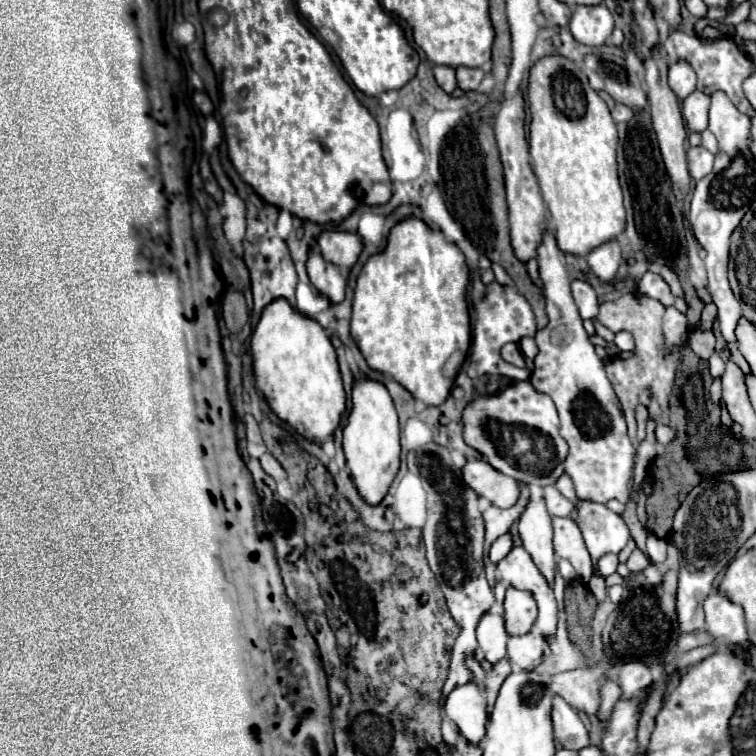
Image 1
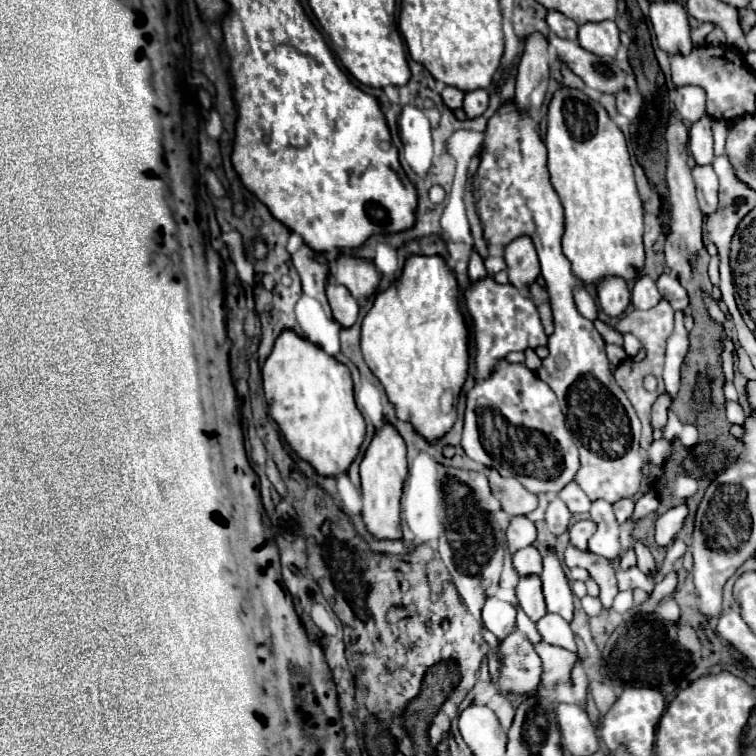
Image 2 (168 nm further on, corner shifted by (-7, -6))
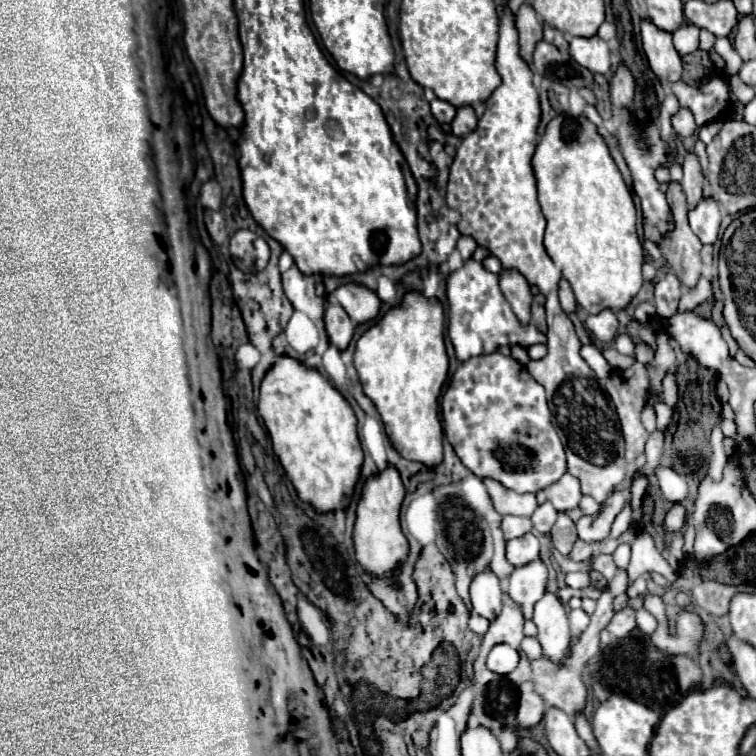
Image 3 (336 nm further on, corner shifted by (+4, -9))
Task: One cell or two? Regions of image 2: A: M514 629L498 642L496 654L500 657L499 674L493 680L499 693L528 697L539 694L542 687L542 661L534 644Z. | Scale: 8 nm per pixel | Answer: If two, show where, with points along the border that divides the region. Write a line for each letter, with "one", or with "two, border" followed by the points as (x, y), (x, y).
A: one

